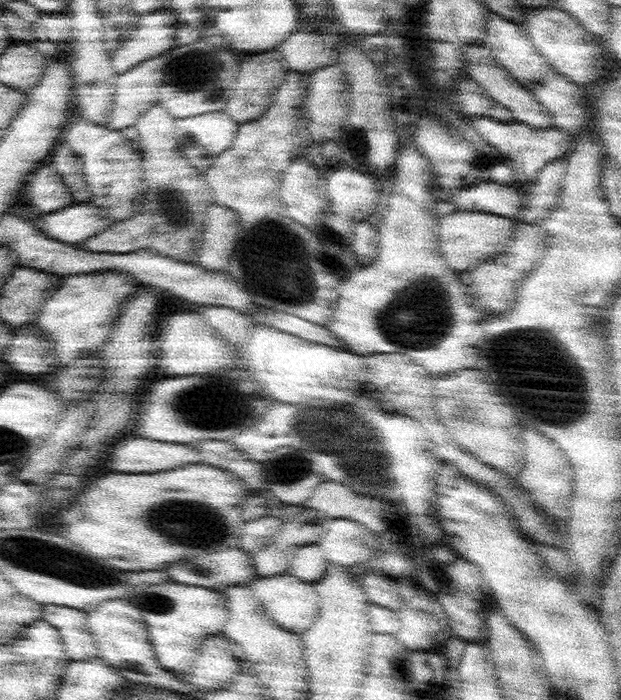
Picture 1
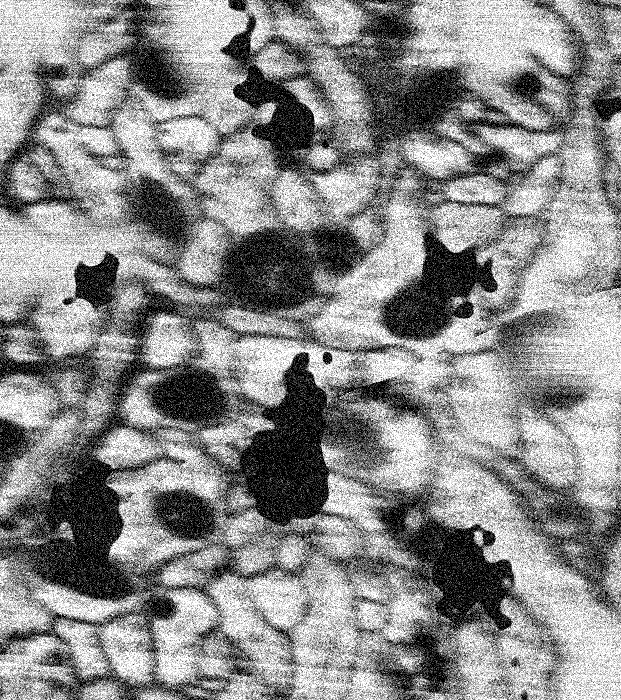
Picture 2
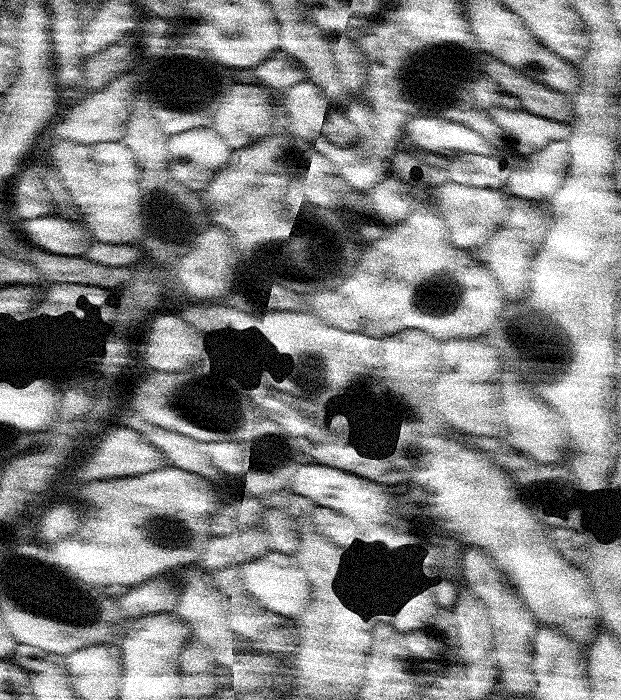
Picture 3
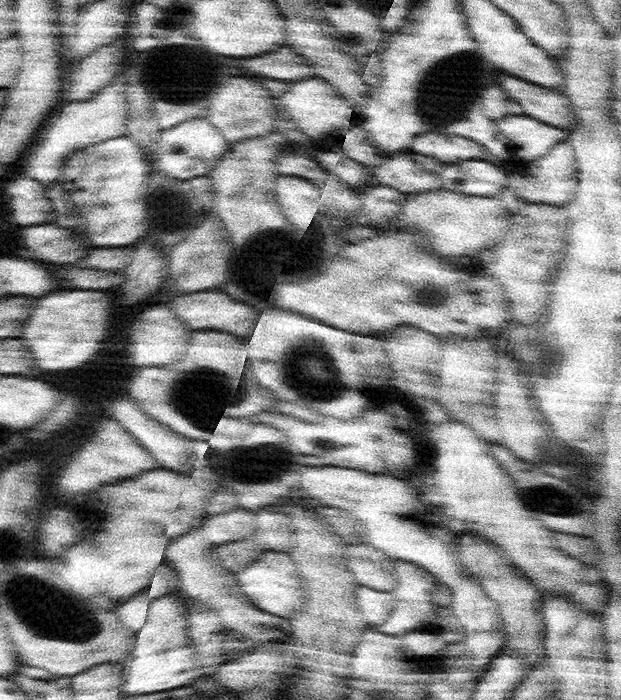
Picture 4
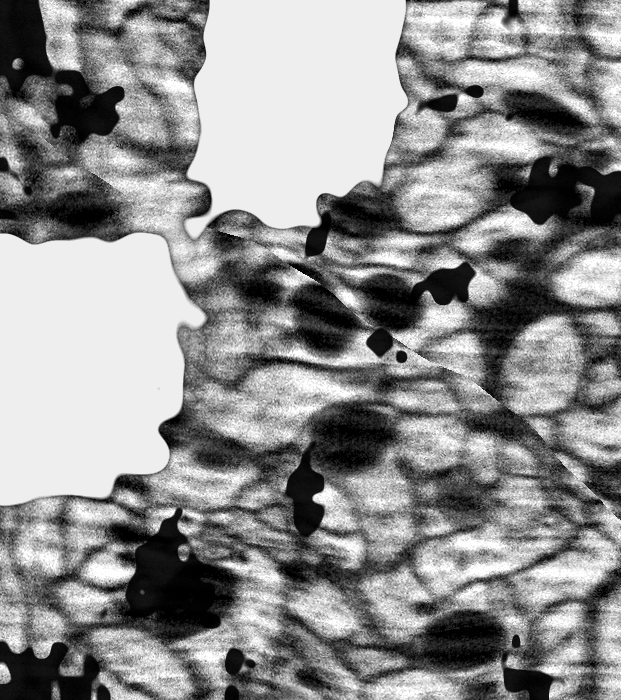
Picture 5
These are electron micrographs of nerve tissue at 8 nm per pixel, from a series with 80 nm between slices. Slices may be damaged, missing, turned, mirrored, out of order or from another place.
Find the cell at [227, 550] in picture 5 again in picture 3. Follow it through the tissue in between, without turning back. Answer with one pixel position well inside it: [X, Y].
[445, 137]

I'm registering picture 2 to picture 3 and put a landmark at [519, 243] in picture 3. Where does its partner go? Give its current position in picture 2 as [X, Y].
[510, 261]

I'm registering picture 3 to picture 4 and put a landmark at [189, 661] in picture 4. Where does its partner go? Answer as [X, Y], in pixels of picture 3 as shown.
[178, 689]

